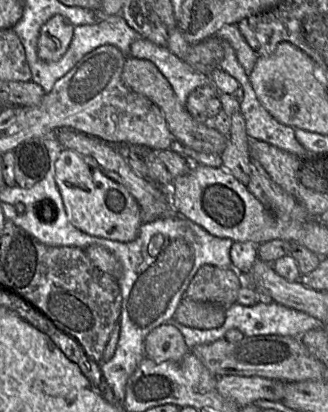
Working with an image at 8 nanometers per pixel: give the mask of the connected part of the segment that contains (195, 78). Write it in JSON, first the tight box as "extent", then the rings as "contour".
{"extent":[129,39,210,105],"contour":[[[146,39],[135,40],[129,57],[151,61],[170,83],[178,101],[186,105],[189,94],[207,84],[210,78],[194,70],[173,54],[168,46],[160,46]]]}

